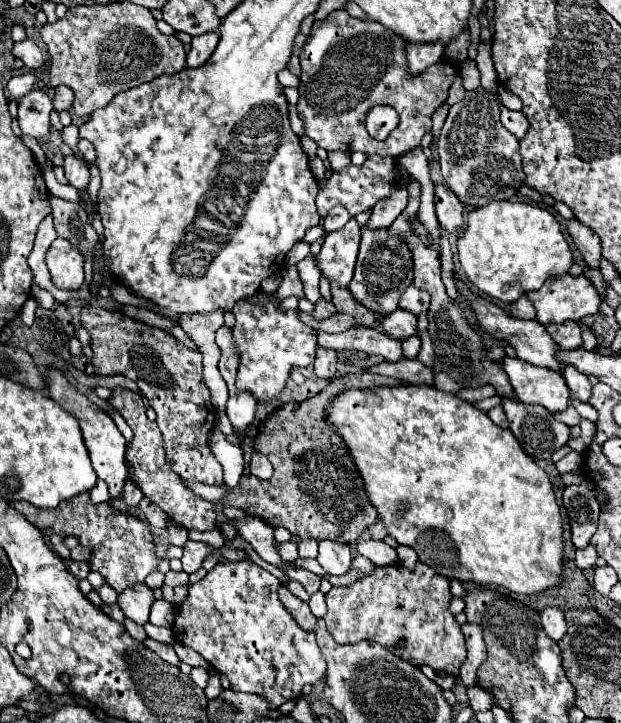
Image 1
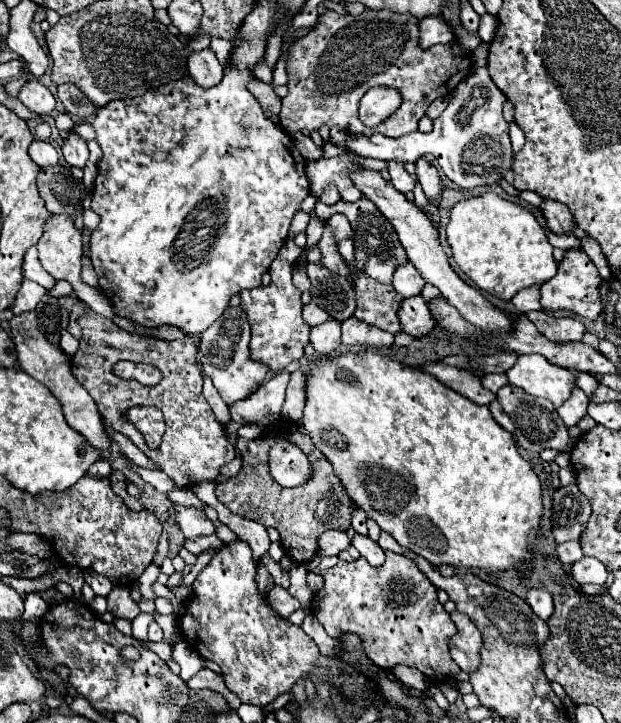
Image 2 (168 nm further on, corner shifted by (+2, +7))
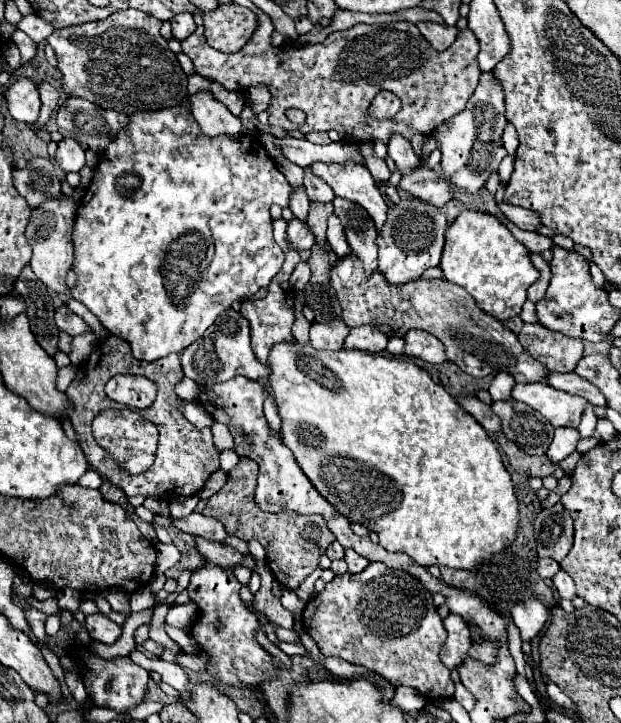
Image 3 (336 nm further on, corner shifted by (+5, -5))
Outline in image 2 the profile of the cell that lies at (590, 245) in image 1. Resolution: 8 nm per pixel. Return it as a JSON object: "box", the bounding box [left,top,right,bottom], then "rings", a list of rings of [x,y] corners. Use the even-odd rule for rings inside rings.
{"box":[540,200,574,232],"rings":[[[544,200],[540,204],[540,210],[552,232],[572,232],[574,220],[570,216],[570,210],[564,204],[554,202],[554,200]]]}

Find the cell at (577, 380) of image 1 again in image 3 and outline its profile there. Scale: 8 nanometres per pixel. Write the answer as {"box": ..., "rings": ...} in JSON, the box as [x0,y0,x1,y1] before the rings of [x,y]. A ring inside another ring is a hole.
{"box":[547,428,579,462],"rings":[[[555,428],[555,438],[547,450],[547,456],[551,462],[561,462],[567,458],[579,442],[579,430],[577,428]]]}

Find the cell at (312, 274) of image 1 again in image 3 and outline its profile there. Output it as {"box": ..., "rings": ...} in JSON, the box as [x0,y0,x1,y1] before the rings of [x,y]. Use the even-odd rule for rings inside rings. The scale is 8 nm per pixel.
{"box":[291,188,309,222],"rings":[[[295,188],[295,192],[293,192],[293,196],[291,196],[291,210],[293,210],[293,214],[297,216],[297,220],[303,220],[303,222],[307,222],[307,214],[309,214],[309,198],[307,198],[307,194],[305,194],[305,190],[303,188]]]}

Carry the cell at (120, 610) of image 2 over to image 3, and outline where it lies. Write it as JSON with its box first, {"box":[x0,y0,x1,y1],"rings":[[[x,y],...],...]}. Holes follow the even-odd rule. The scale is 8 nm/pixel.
{"box":[85,612,123,644],"rings":[[[97,612],[93,616],[87,616],[85,622],[87,622],[89,636],[95,638],[95,640],[99,640],[99,642],[105,642],[105,644],[117,642],[121,638],[121,634],[123,634],[123,626],[117,624],[117,622],[113,622],[111,618],[103,616],[101,612]]]}

